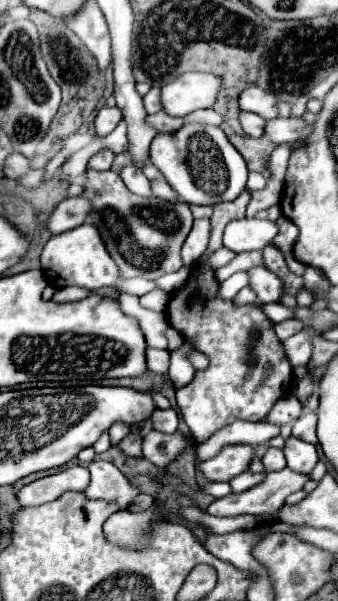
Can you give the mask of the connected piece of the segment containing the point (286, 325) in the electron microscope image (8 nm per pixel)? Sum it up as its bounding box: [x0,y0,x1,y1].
[275,320,303,342]

